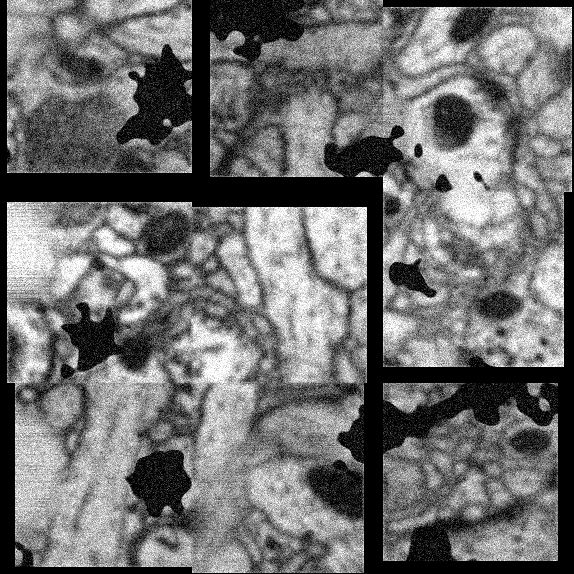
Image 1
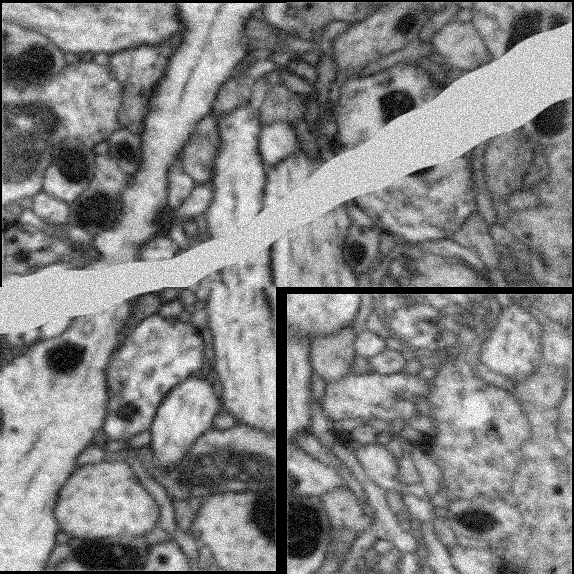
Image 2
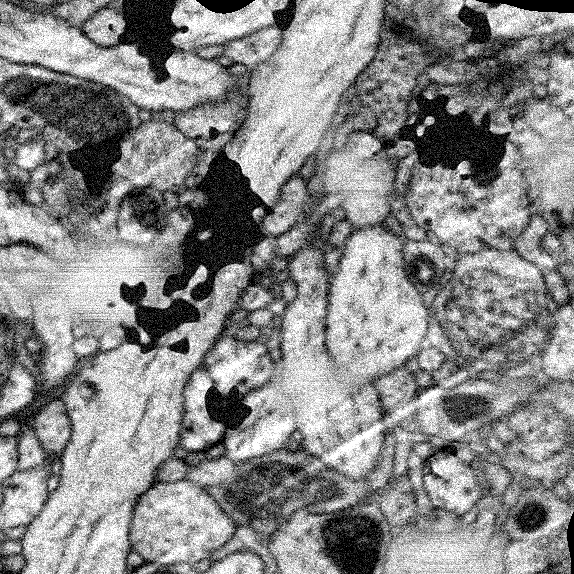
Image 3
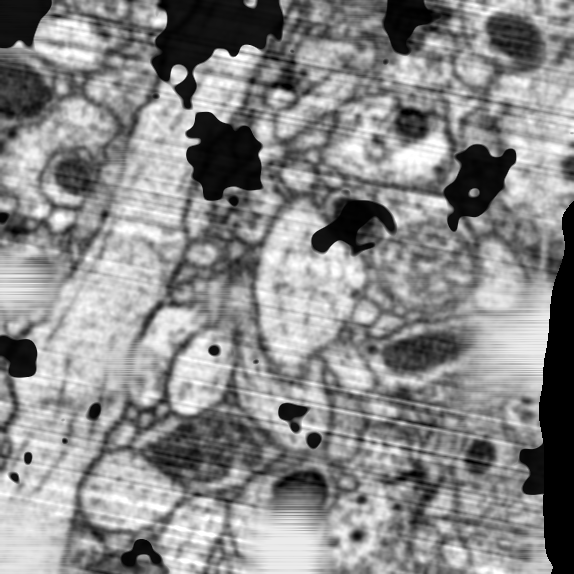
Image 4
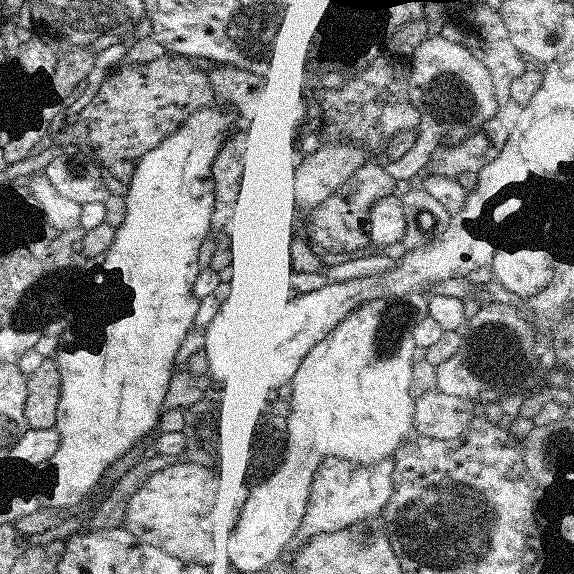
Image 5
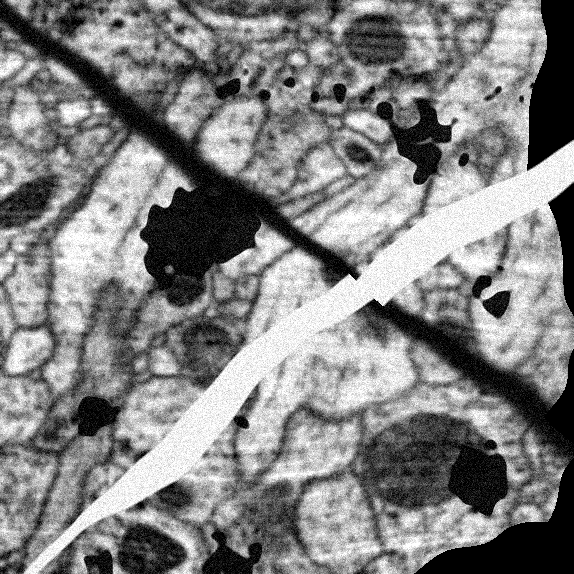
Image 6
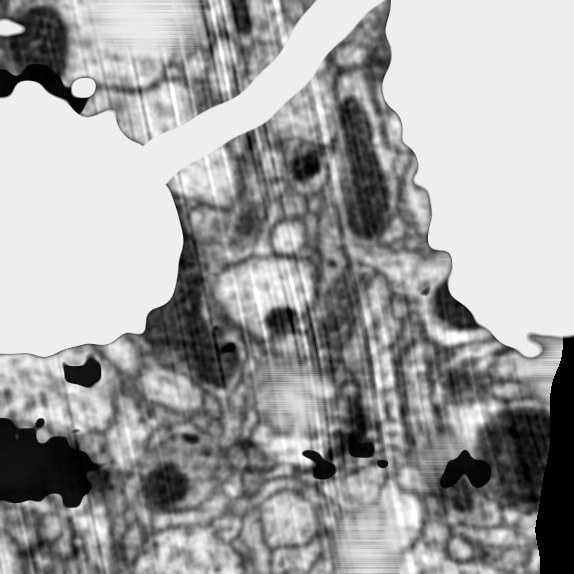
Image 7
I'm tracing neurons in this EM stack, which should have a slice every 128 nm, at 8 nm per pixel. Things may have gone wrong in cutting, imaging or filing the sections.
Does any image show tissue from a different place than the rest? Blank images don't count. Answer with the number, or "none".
7

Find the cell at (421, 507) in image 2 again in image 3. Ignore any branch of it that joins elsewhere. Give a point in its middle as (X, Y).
(449, 483)

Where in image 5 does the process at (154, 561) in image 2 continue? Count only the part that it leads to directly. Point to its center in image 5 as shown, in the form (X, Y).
(350, 399)

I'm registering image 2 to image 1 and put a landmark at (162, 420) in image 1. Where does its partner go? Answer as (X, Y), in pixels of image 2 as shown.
(77, 446)

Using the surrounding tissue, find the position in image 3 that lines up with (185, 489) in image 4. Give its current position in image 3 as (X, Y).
(239, 527)

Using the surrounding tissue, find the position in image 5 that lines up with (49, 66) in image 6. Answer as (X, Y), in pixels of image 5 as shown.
(45, 171)

